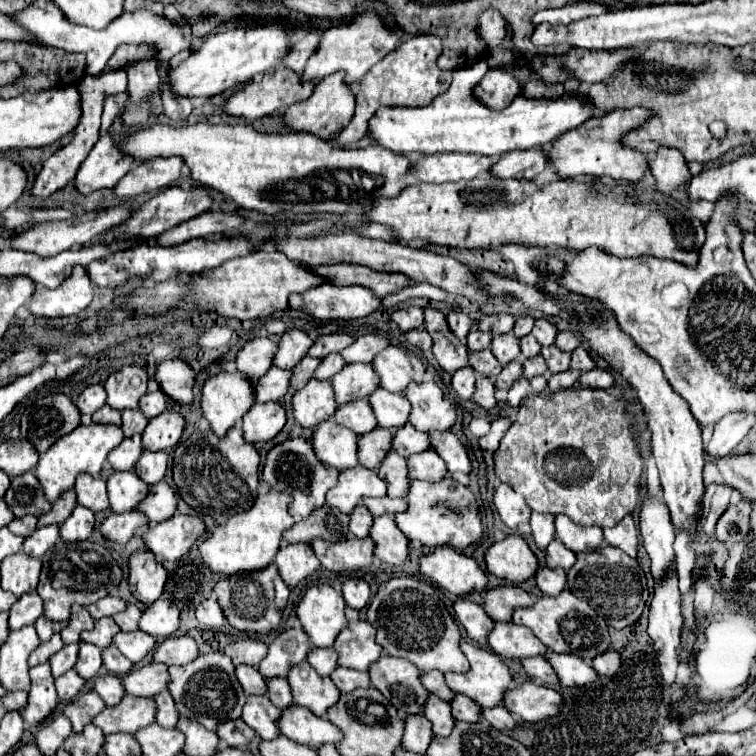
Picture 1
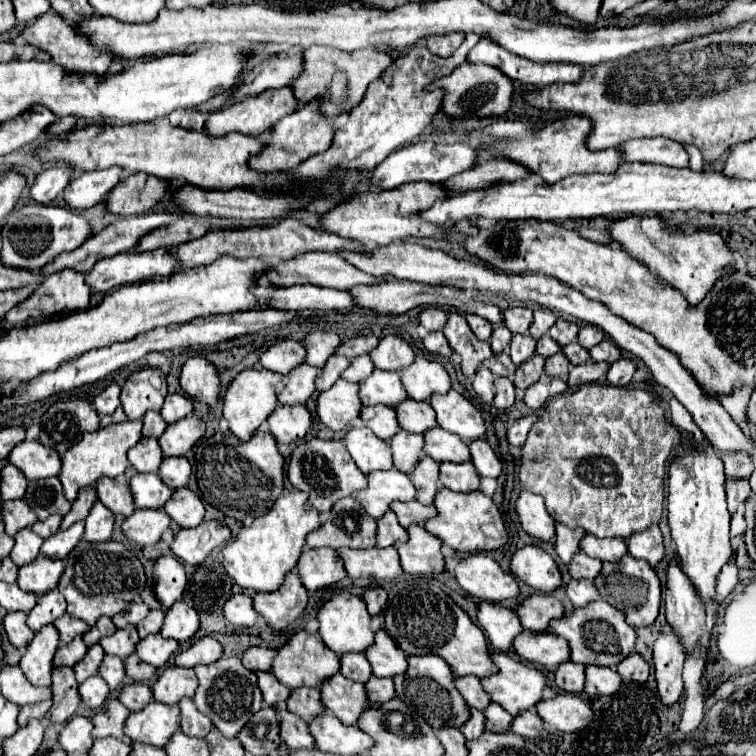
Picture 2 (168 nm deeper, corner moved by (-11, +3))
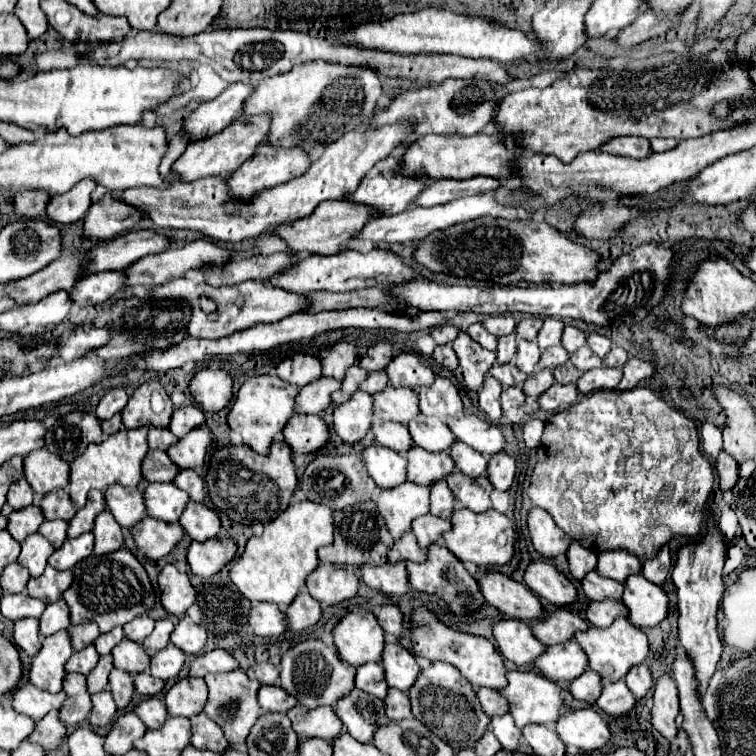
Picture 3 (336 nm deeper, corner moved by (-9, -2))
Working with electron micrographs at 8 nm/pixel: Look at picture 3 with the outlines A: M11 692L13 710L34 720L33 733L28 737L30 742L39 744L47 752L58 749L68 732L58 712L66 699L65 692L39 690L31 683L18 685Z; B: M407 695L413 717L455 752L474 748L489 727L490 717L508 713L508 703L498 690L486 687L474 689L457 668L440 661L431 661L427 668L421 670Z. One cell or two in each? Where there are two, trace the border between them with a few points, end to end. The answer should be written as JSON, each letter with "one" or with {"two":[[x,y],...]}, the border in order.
{"A":{"two":[[58,710],[53,708],[34,721]]},"B":{"two":[[476,689],[475,697],[482,711],[489,717]]}}

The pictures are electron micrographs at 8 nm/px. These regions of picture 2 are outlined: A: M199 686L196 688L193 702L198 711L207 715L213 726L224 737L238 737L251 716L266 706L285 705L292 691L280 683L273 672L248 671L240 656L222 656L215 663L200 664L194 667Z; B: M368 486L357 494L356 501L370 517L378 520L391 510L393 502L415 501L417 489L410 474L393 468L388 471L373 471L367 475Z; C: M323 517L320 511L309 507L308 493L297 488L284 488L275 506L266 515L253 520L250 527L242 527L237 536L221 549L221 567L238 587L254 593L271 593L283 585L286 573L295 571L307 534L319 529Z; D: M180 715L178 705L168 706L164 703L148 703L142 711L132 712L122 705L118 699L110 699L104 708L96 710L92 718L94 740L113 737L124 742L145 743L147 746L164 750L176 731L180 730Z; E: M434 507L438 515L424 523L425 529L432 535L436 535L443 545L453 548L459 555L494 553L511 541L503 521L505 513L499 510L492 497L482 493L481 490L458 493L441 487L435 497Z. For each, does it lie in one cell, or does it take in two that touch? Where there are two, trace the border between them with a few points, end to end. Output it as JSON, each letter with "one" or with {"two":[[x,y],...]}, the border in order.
{"A":{"two":[[256,672],[257,685],[265,704]]},"B":"one","C":"one","D":{"two":[[132,712],[127,716],[123,725],[124,734],[130,741]]},"E":"one"}

